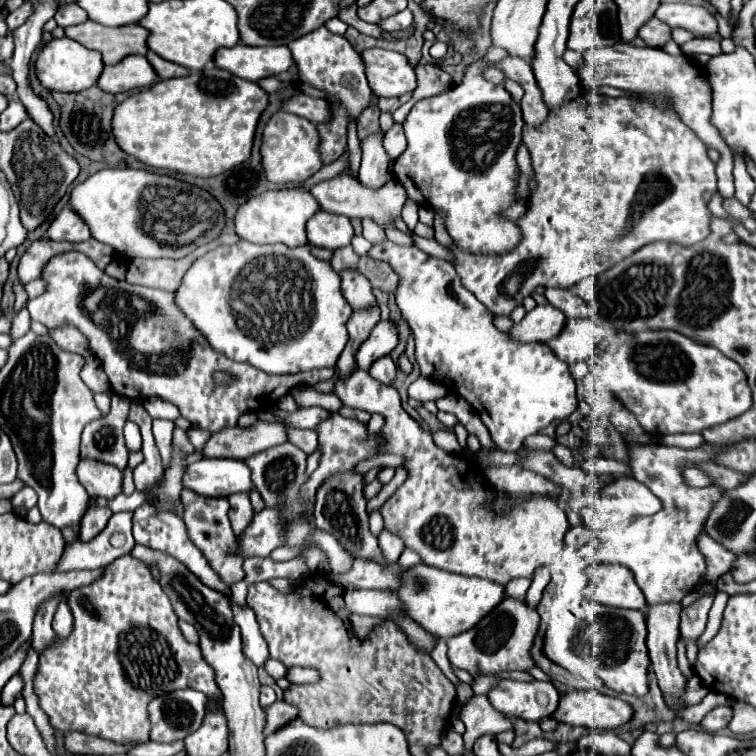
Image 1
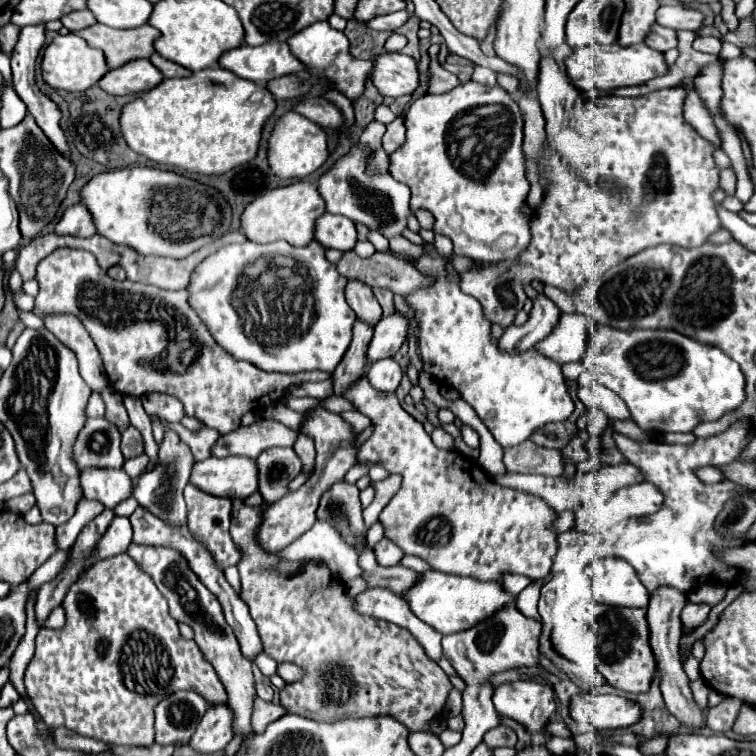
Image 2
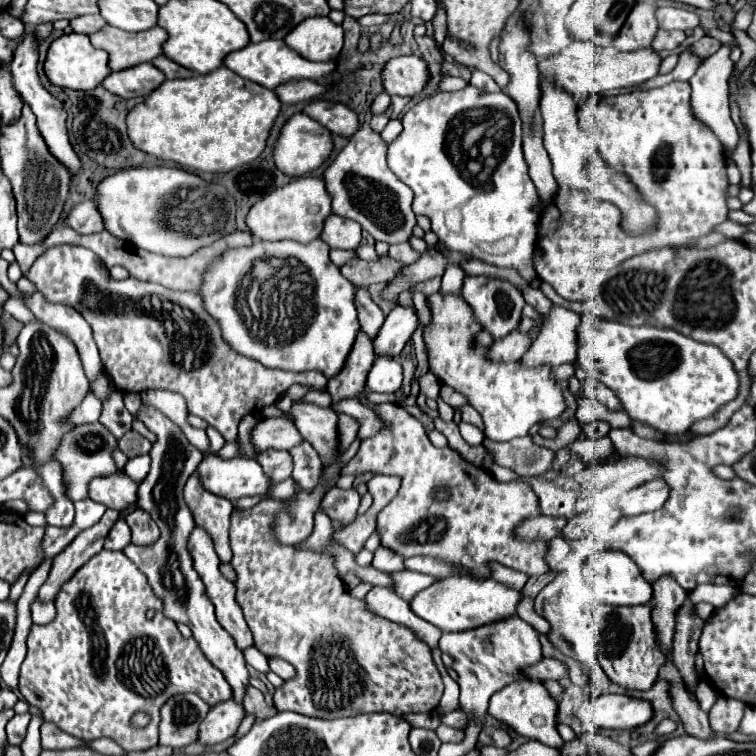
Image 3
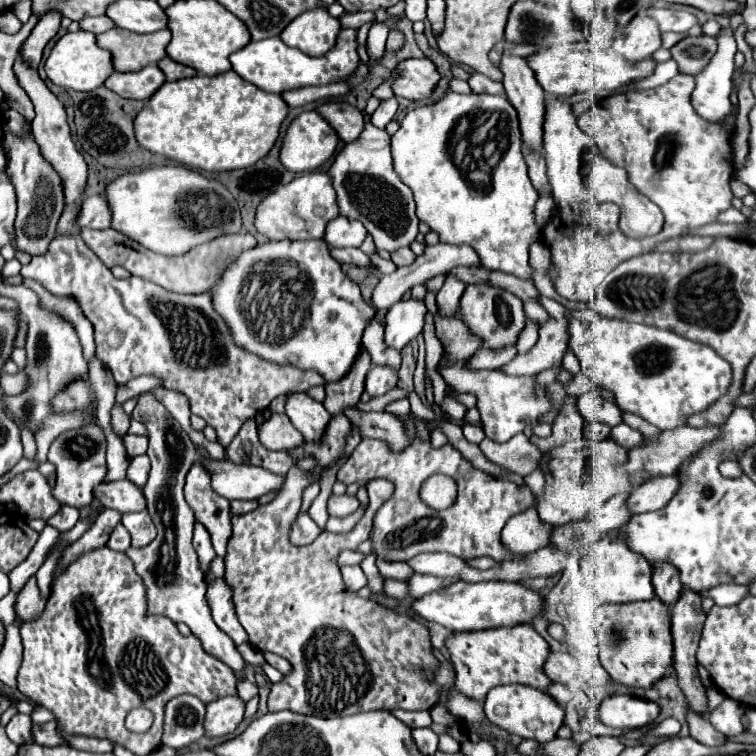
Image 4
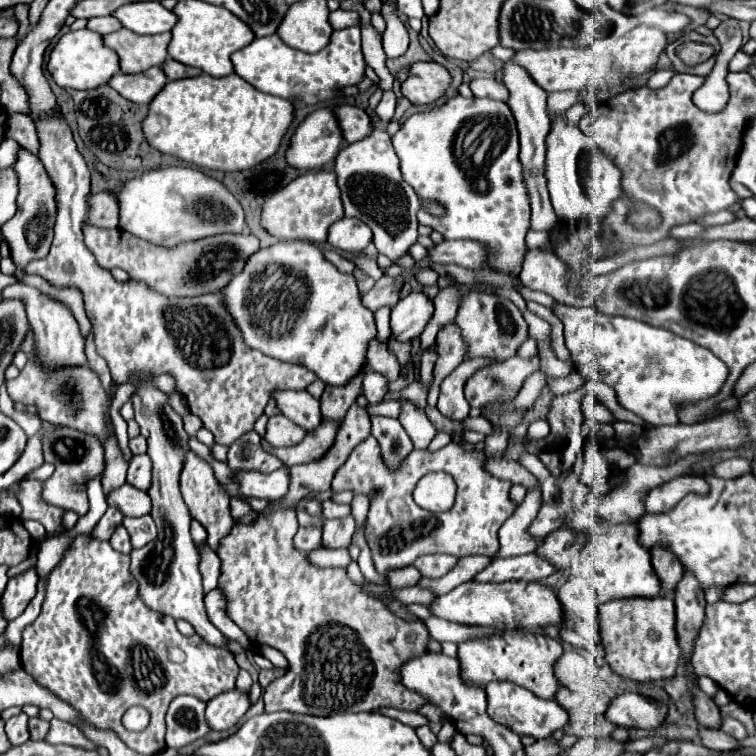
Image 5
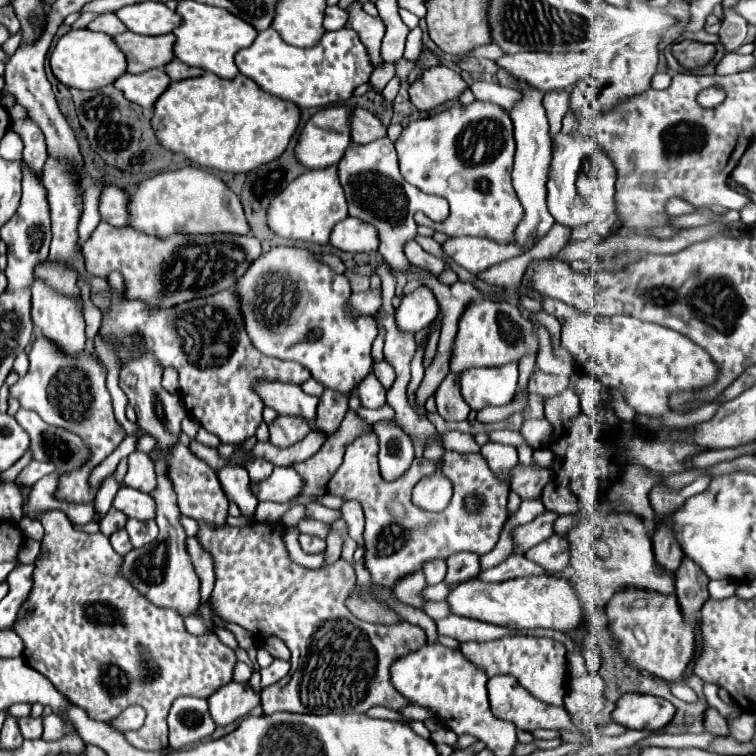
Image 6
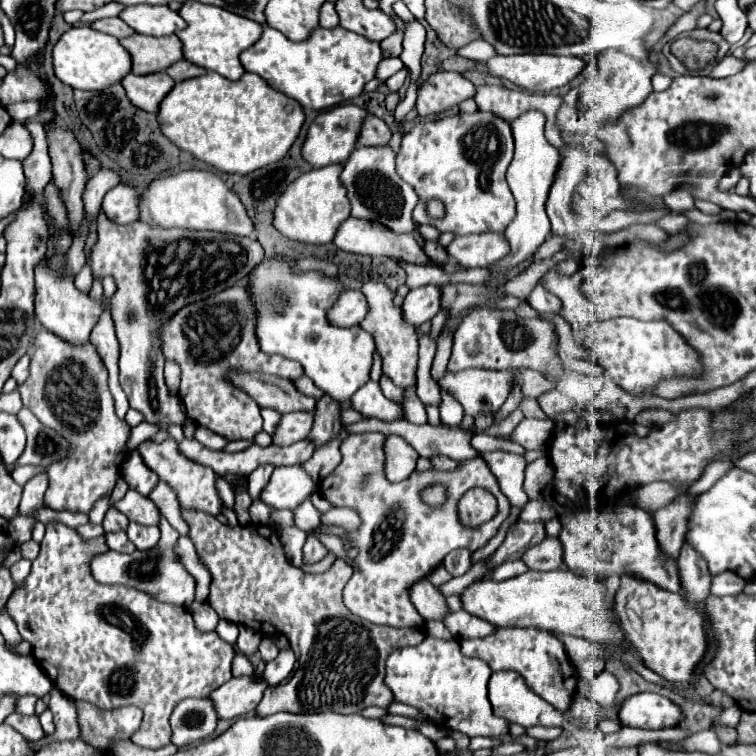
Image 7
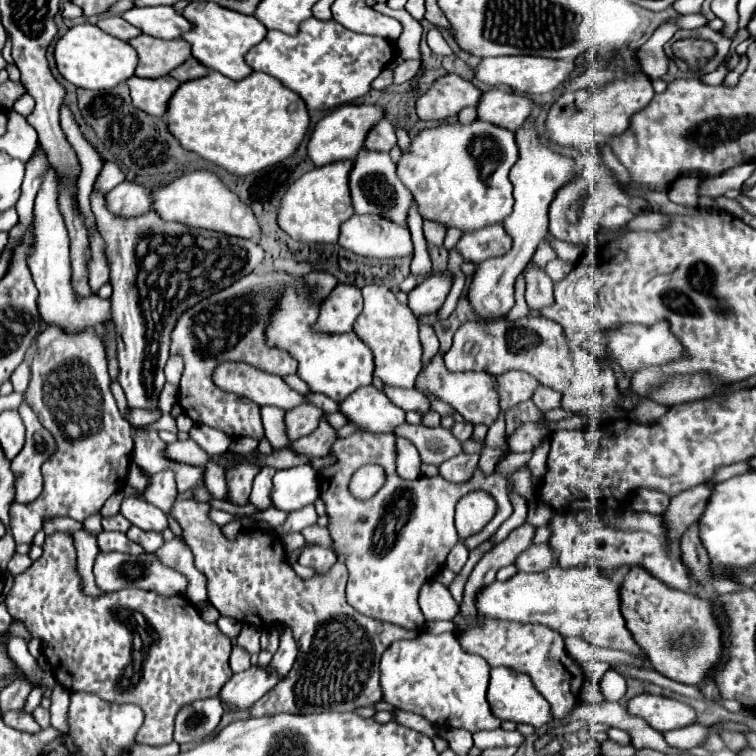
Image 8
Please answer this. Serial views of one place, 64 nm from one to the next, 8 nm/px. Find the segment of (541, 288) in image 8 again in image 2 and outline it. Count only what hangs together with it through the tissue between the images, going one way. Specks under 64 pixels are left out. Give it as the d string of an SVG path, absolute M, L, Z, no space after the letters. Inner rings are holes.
M594 324L582 364L626 402L632 420L646 432L692 432L696 424L718 420L746 398L744 374L732 358L674 330L618 330Z

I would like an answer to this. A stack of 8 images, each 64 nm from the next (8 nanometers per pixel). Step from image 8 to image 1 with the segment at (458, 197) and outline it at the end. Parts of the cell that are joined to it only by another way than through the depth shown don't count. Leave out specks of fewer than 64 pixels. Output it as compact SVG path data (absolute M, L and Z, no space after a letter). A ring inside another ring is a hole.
M492 46L482 60L476 60L468 66L462 84L438 96L418 100L404 122L408 146L394 162L394 178L404 184L408 198L418 206L428 204L442 212L448 234L460 250L470 254L506 254L522 240L522 230L514 220L504 218L502 210L516 202L516 178L520 176L516 150L522 144L524 120L520 106L512 100L512 96L502 86L482 78L486 60L502 60L506 56L506 52L500 52L500 48Z

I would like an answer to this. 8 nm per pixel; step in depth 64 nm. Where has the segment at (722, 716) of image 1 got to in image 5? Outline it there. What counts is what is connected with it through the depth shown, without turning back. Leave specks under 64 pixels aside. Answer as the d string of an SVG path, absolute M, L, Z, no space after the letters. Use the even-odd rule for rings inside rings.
M722 718L722 720L724 720L724 724L722 724L722 732L734 736L736 740L744 740L744 738L748 736L746 726L744 726L742 722L738 722L738 720L734 720L734 718Z

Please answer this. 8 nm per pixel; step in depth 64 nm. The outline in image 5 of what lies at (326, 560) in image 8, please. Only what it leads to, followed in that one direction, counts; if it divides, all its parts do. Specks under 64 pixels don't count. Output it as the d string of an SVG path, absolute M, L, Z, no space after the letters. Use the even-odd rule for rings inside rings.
M298 528L296 536L294 536L294 546L298 550L316 550L322 544L322 530L318 528Z

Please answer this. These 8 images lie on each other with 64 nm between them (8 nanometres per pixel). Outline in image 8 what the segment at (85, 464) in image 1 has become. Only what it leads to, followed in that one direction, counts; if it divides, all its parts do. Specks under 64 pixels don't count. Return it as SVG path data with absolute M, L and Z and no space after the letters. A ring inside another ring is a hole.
M124 498L120 514L124 514L134 526L142 530L154 530L154 532L164 532L170 528L168 516L154 504L138 498Z

